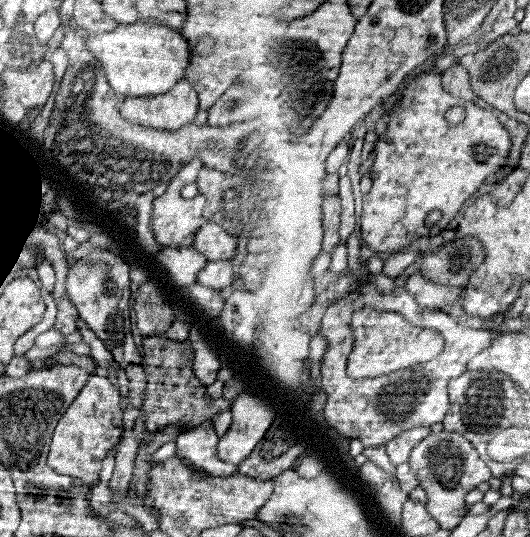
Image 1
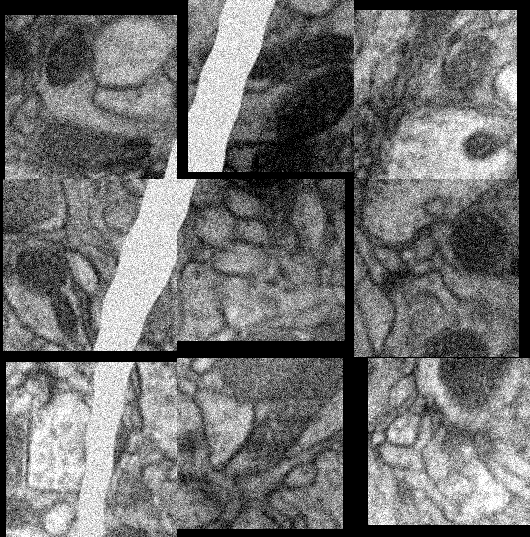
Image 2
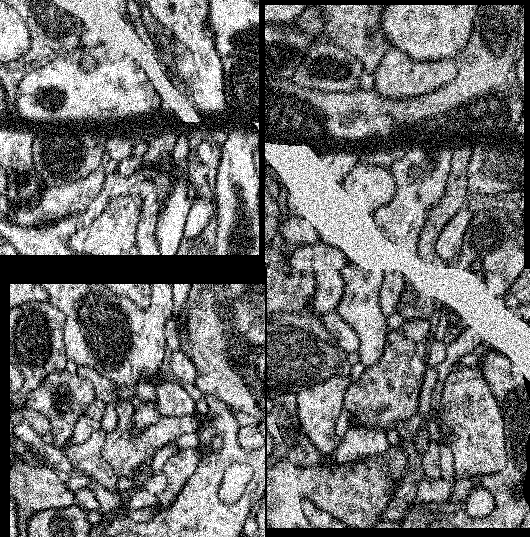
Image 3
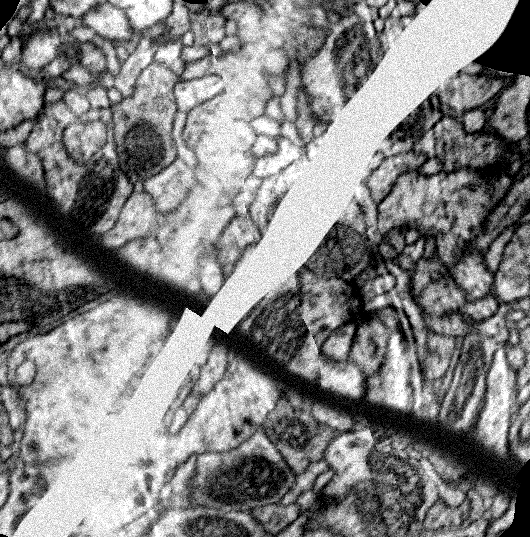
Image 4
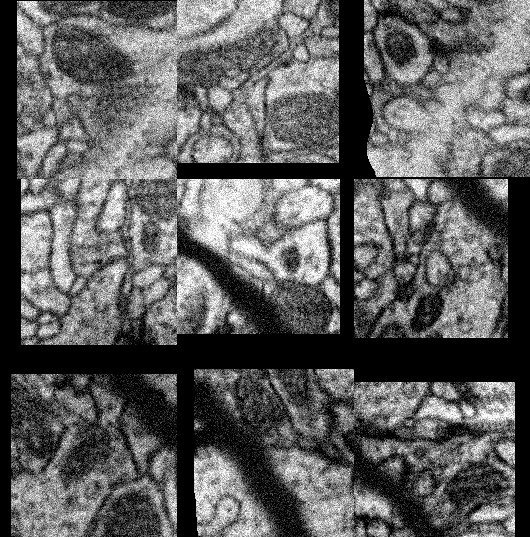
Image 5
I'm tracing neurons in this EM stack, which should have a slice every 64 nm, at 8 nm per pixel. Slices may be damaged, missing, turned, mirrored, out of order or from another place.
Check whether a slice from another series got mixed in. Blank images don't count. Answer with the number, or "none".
none

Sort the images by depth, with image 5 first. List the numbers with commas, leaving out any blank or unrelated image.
5, 2, 3, 1, 4

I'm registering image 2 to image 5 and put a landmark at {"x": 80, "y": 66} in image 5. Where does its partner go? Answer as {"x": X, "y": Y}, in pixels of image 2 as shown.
{"x": 331, "y": 110}

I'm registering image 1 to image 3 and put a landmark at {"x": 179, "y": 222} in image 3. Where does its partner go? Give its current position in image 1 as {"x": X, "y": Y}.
{"x": 313, "y": 342}

